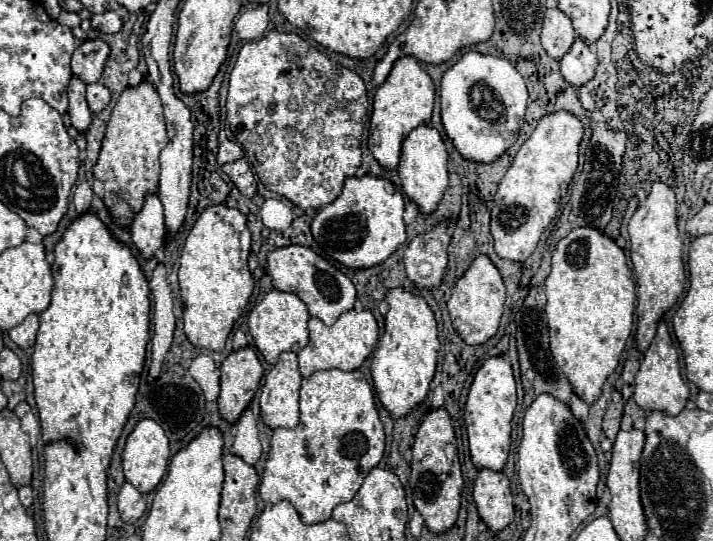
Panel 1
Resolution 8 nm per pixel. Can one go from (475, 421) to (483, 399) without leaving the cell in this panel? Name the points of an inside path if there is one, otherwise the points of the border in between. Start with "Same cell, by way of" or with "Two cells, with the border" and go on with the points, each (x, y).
Same cell, by way of (483, 419)

